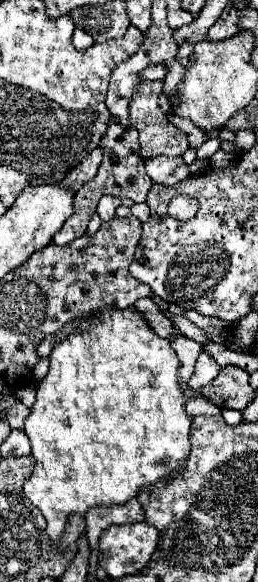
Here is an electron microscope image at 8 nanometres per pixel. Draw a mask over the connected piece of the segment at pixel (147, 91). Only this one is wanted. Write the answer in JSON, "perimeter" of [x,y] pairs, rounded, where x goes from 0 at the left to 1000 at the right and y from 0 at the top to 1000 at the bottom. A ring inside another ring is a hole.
{"perimeter":[[[554,139],[531,149],[516,174],[500,180],[508,208],[539,225],[539,246],[547,246],[547,270],[554,273],[585,273],[585,270],[609,270],[609,266],[655,266],[655,270],[709,266],[717,256],[733,253],[725,229],[709,229],[702,222],[663,215],[640,191],[616,184],[616,167],[632,160],[632,146],[640,146],[632,139]]]}

